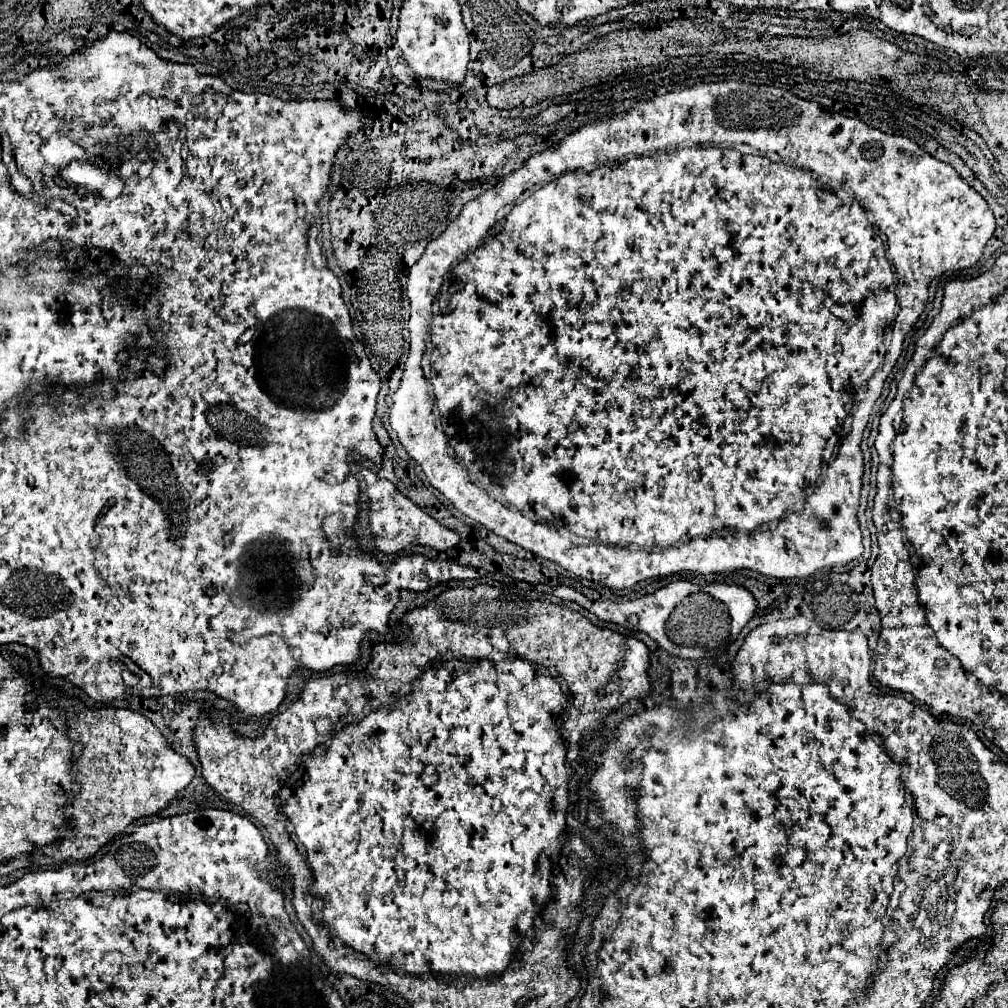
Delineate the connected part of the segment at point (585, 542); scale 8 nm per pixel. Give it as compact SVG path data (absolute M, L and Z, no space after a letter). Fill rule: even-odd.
M725 80L725 82L695 84L691 88L679 88L679 90L673 90L669 94L657 96L653 100L641 100L633 108L629 108L627 112L607 114L603 120L587 122L579 130L567 134L557 146L547 148L545 152L533 154L527 162L523 162L521 168L503 176L491 190L487 190L479 198L467 202L463 206L461 214L457 216L457 220L453 220L437 240L431 240L427 244L423 256L417 260L417 264L411 266L409 276L407 276L409 278L407 296L411 300L411 318L409 318L411 352L409 352L409 360L405 362L403 367L403 378L401 376L400 379L401 386L400 383L395 384L395 386L399 386L399 390L393 392L391 396L389 396L388 391L385 397L384 412L382 411L383 428L387 430L391 439L399 438L399 442L405 446L409 456L421 464L431 486L435 486L459 512L463 512L465 516L469 516L478 524L485 524L497 536L503 536L509 542L513 542L513 544L517 544L517 546L521 546L521 548L525 548L525 550L529 550L541 558L549 558L549 560L561 564L565 570L569 570L577 578L587 578L587 580L605 584L609 588L615 588L615 590L631 588L637 582L647 580L647 578L669 576L669 574L685 572L685 570L706 575L747 568L747 570L757 570L757 572L771 576L771 578L805 578L805 576L811 576L823 568L845 566L863 554L861 530L859 530L859 522L857 522L859 494L861 494L861 486L863 486L863 452L859 446L861 446L861 436L863 436L865 424L869 420L871 408L873 408L875 400L881 396L883 382L889 376L889 372L893 370L893 366L901 354L905 334L913 328L913 324L917 322L917 318L925 310L927 286L931 284L931 280L937 278L939 274L947 272L947 270L971 268L981 258L981 252L983 252L985 244L989 242L989 238L993 236L993 232L995 232L995 216L993 216L991 208L981 198L981 194L977 194L955 172L953 166L933 158L921 146L917 146L913 140L909 140L905 136L885 134L873 126L867 126L865 122L861 122L857 118L847 118L847 116L829 112L829 110L821 108L817 102L803 100L803 98L791 94L789 90ZM423 354L431 354L431 384L433 386L427 386L425 376L423 376L421 367ZM805 498L807 498L807 502L799 512L787 514L783 518L789 504L793 508Z

